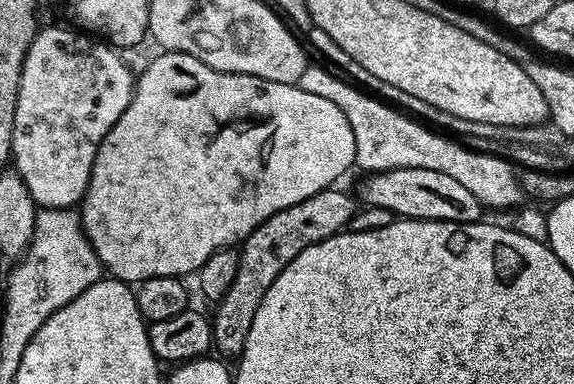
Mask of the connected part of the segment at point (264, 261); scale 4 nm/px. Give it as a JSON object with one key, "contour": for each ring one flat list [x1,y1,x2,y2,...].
{"contour":[[327,189,300,201,296,205,288,205,288,209,280,209,280,213,272,213,256,228,248,238,242,240,238,251,238,268,236,277,228,293,217,300,218,307,212,314,212,347,223,360,234,361,242,354,244,341,248,341,248,329,252,329,252,317,256,317,256,309,260,309,260,301,264,301,264,293,280,277,280,273,308,245,316,245,328,237,338,234,352,221,359,211,359,204,346,191]]}

